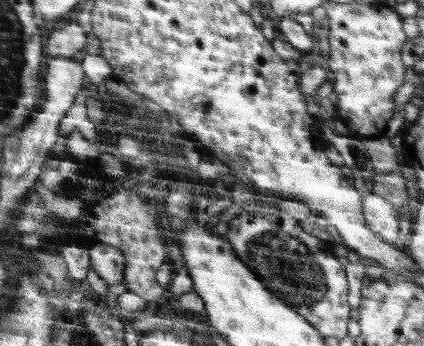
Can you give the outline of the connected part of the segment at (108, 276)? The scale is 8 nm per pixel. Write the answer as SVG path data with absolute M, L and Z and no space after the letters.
M98 239L89 247L92 266L102 280L110 285L121 284L126 268L125 254L118 247L104 244Z

